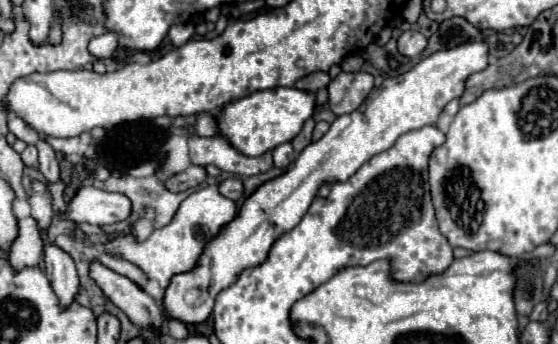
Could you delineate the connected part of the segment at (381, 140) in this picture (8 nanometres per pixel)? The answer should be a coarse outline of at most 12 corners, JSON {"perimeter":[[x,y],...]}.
{"perimeter":[[484,41],[438,51],[336,117],[170,279],[164,317],[204,323],[324,183],[438,127],[486,69]]}

